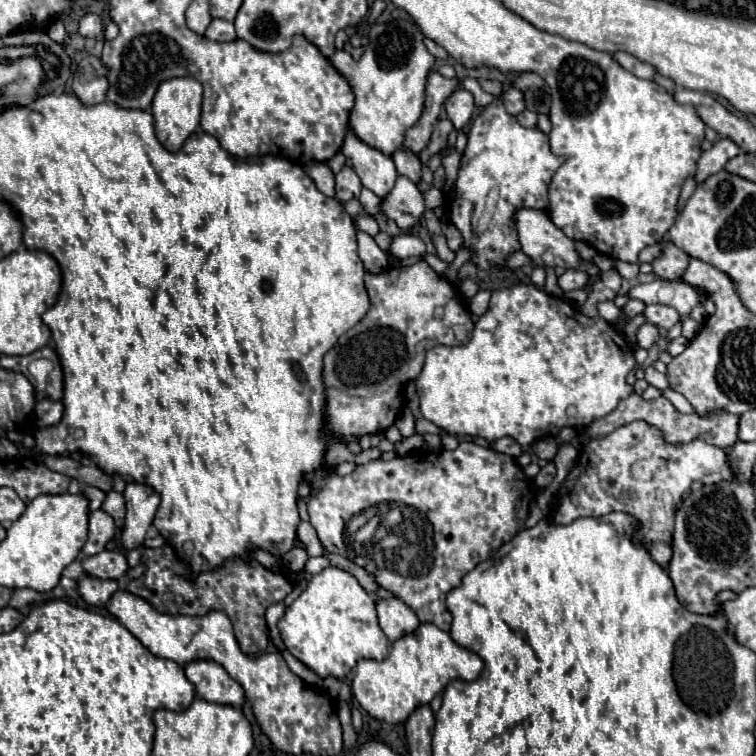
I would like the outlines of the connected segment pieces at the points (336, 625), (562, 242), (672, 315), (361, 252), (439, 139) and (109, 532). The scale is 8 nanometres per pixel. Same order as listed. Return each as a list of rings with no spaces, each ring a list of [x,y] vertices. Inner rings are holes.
[[[326,567],[310,579],[306,591],[286,607],[278,629],[286,649],[322,679],[330,675],[344,679],[358,659],[380,661],[388,655],[388,639],[378,625],[374,599],[350,573],[336,567]]]
[[[522,207],[520,211],[516,211],[514,215],[516,219],[516,231],[518,231],[518,243],[520,249],[530,257],[530,261],[534,265],[538,265],[538,261],[542,259],[544,265],[560,265],[560,267],[576,267],[576,269],[584,269],[590,275],[590,283],[596,279],[596,275],[600,273],[596,265],[586,263],[578,257],[578,253],[574,251],[574,241],[568,239],[548,217],[546,211],[542,209],[530,209],[530,207]]]
[[[646,305],[644,315],[652,325],[658,325],[658,327],[664,327],[664,329],[674,327],[680,321],[678,311],[672,309],[672,307],[666,307],[666,305]]]
[[[356,224],[354,226],[358,242],[358,255],[364,263],[364,269],[368,273],[382,273],[384,269],[388,269],[390,267],[388,255],[374,243],[374,239],[370,235],[358,230]]]
[[[438,121],[438,123],[436,123],[428,147],[420,153],[420,161],[422,161],[422,163],[426,163],[426,161],[430,159],[430,155],[440,153],[442,149],[446,149],[446,141],[448,141],[448,135],[450,135],[452,129],[454,129],[452,121]]]
[[[98,509],[94,513],[90,513],[90,527],[88,527],[88,539],[86,539],[86,545],[84,545],[84,553],[86,555],[96,555],[100,551],[104,551],[106,543],[114,537],[116,533],[116,525],[114,525],[114,519]]]

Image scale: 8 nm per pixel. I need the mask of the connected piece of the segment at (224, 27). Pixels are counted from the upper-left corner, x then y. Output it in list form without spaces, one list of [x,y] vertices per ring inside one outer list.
[[[214,19],[206,31],[206,37],[212,41],[234,41],[236,39],[234,23],[226,19]]]

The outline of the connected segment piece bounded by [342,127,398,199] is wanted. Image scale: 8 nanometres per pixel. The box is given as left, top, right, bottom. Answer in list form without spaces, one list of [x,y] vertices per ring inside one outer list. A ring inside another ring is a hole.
[[[346,127],[342,153],[352,161],[352,167],[366,189],[374,191],[380,199],[384,199],[392,191],[398,177],[392,157],[360,141],[350,127]]]

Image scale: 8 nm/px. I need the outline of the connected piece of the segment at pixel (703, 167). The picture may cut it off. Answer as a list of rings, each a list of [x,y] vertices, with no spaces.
[[[720,139],[716,141],[708,151],[704,151],[698,159],[698,171],[696,171],[696,181],[702,183],[706,177],[718,173],[724,169],[726,161],[736,157],[740,153],[740,147],[730,141],[730,139]]]

